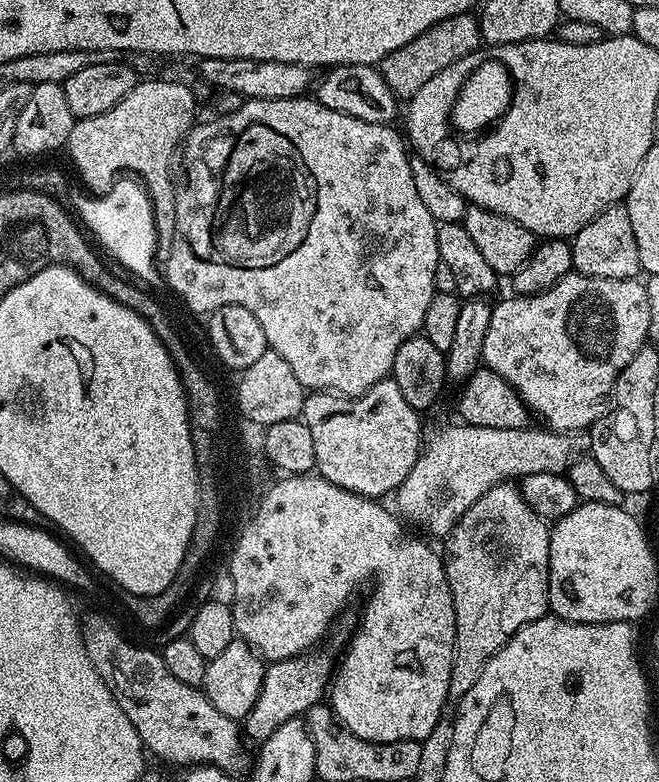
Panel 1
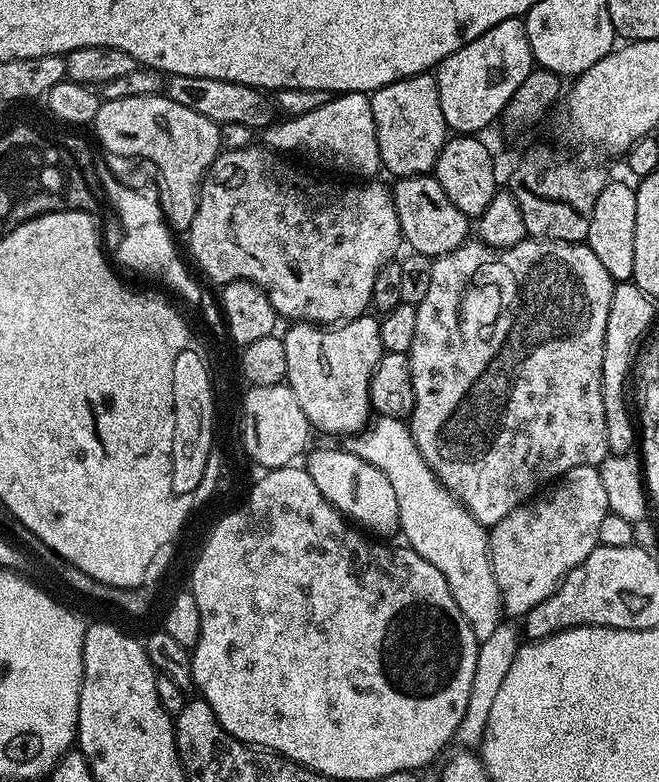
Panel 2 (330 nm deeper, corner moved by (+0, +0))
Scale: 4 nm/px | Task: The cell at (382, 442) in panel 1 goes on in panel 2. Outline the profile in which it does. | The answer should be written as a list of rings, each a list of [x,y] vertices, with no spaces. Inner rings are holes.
[[[365,314],[327,330],[307,322],[296,322],[289,328],[292,329],[282,336],[286,346],[286,383],[294,390],[294,398],[298,398],[309,425],[315,431],[317,428],[343,438],[359,433],[369,423],[372,412],[370,378],[385,353],[379,319]]]

